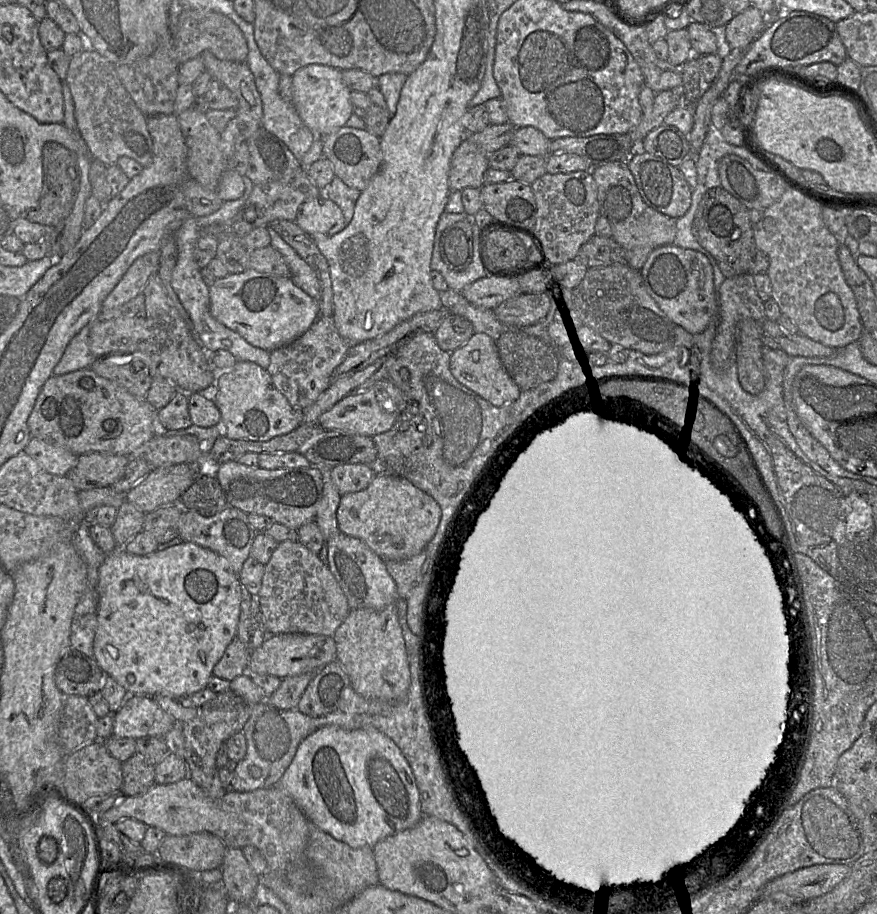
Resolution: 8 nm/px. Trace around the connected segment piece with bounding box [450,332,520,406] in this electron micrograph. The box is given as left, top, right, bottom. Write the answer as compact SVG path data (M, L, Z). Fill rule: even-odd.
M474 332L465 344L450 353L450 371L462 385L495 406L509 404L519 396L520 388L504 368L495 340L485 333Z

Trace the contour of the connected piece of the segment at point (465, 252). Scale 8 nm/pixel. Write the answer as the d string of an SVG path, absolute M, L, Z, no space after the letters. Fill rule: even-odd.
M471 218L449 225L440 236L439 250L443 262L449 269L466 269L473 256Z

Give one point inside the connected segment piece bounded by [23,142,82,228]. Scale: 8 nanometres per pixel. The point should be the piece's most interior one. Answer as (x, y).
(61, 173)

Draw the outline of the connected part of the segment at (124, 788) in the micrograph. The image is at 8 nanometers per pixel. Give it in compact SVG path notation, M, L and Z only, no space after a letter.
M136 752L122 763L122 776L121 792L125 796L140 795L155 784L155 765Z

